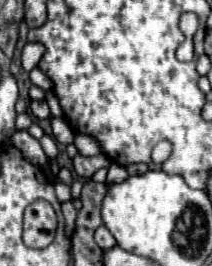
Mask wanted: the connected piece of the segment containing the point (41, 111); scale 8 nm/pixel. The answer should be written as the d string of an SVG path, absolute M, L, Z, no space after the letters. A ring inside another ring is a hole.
M30 100L30 112L32 112L38 120L50 118L50 110L48 110L48 104L46 104L46 102L36 102L36 100Z

